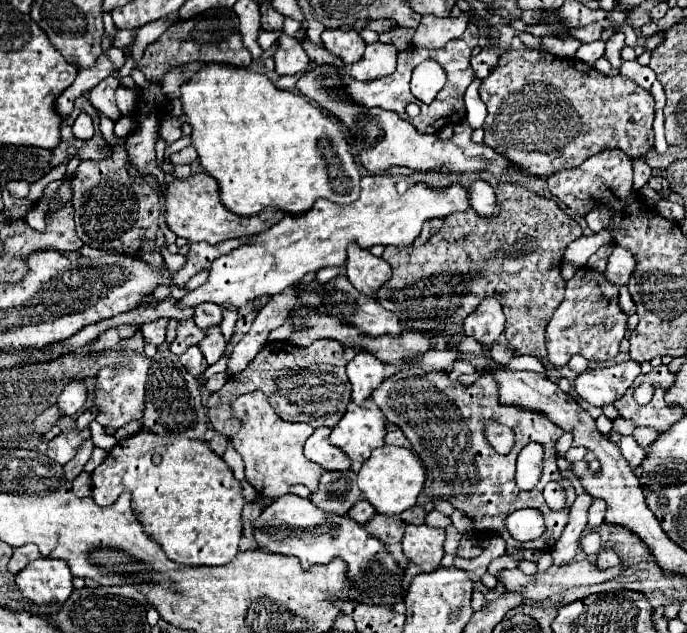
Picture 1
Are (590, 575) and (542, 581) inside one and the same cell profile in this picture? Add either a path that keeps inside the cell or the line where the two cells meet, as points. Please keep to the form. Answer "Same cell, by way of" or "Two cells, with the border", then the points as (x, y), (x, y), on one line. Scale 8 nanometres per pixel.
Same cell, by way of (566, 578)

